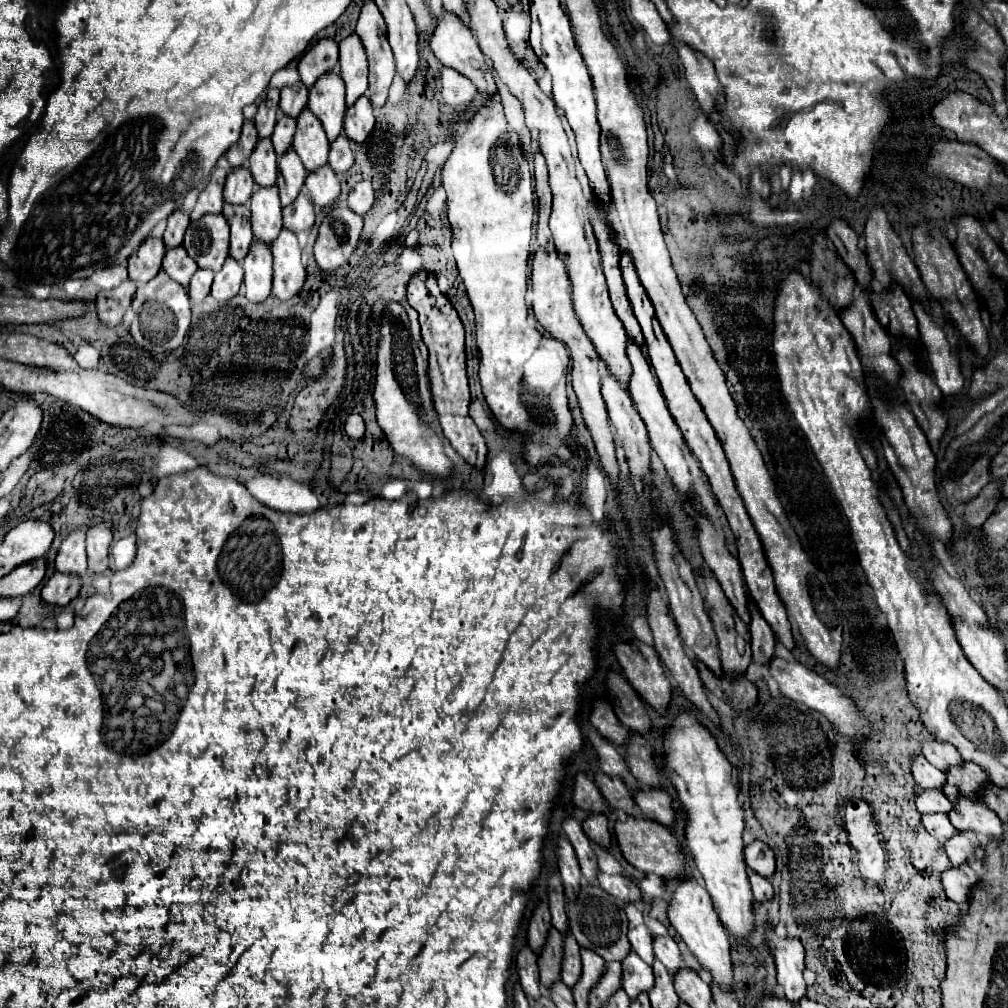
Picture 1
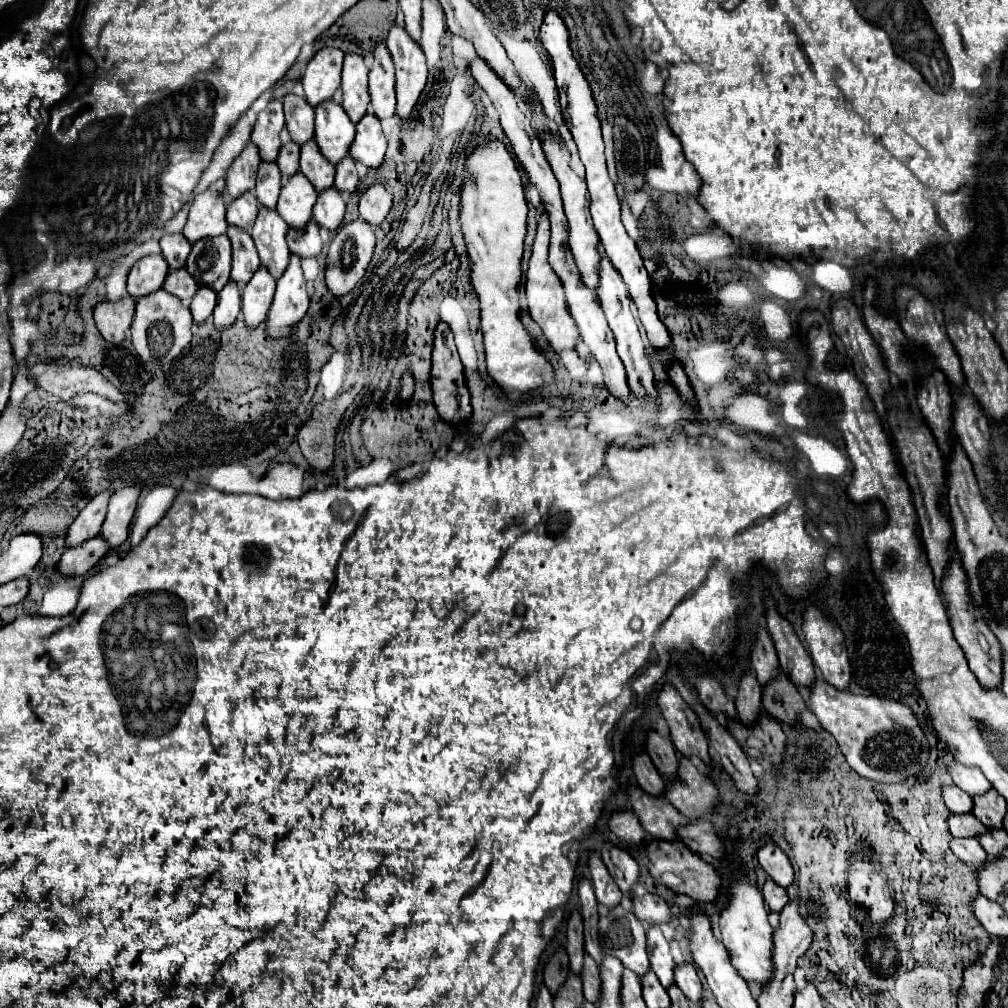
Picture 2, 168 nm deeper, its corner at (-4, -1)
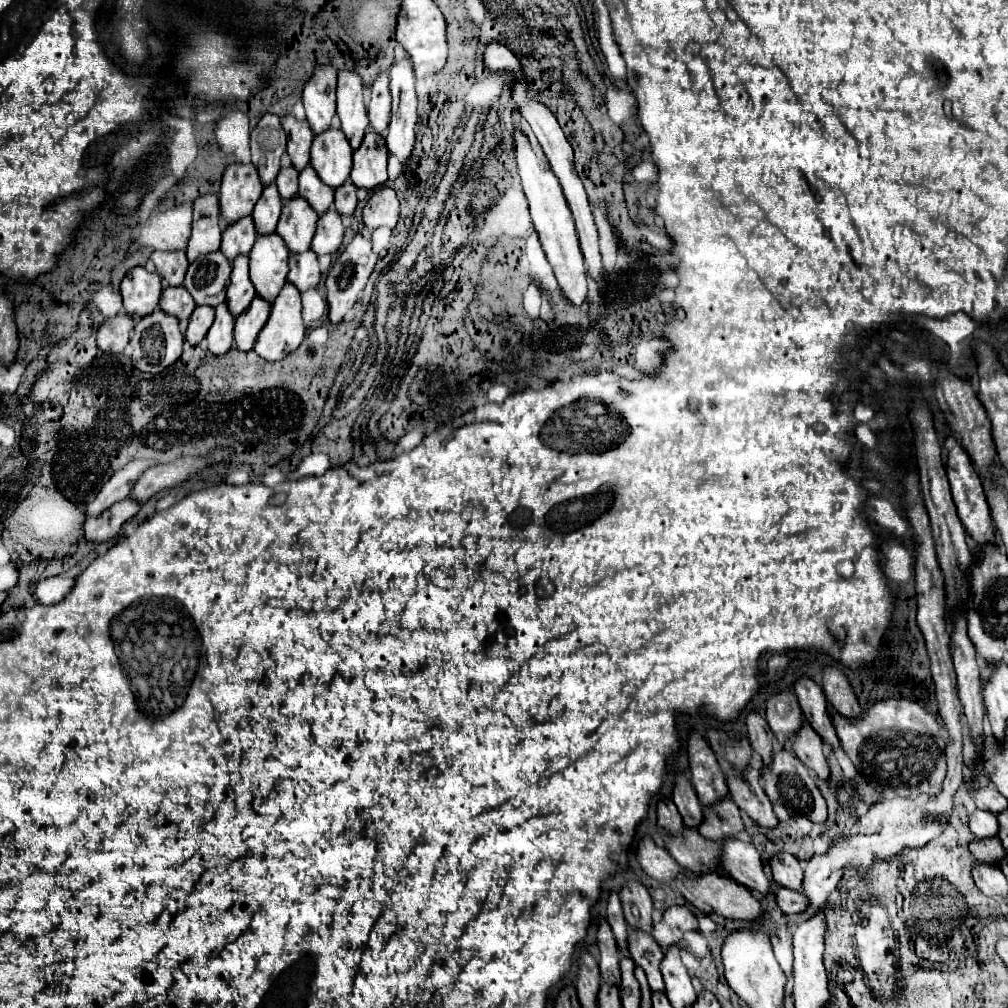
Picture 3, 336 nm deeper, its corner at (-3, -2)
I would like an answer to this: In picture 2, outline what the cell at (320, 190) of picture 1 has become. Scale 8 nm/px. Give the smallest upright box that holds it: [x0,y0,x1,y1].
[312,187,346,231]

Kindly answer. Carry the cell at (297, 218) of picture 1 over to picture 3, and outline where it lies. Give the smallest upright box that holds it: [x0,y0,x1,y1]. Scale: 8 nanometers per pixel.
[287,248,321,292]

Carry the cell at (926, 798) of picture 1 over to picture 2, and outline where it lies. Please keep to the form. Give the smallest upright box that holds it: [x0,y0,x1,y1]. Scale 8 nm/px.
[950,815,988,837]

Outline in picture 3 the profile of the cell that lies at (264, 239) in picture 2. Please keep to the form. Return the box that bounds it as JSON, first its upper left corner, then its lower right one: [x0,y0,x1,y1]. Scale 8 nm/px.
[251,234,287,302]

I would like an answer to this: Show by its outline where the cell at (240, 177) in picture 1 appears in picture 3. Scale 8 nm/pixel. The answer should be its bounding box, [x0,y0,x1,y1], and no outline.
[221,216,255,260]

